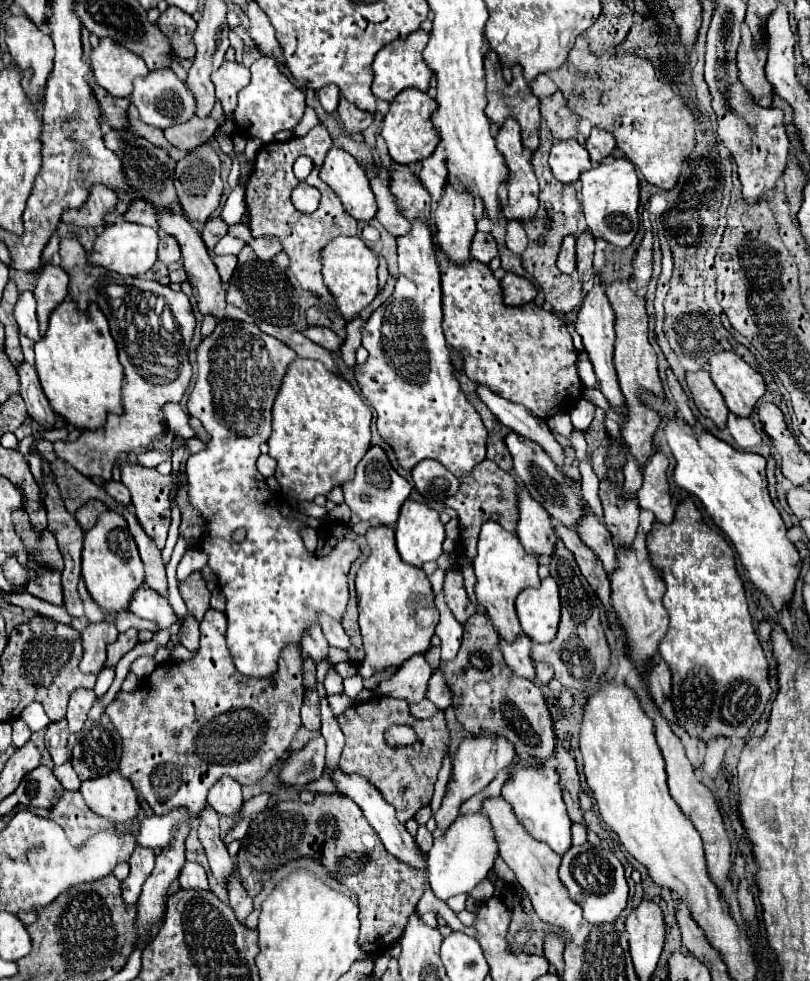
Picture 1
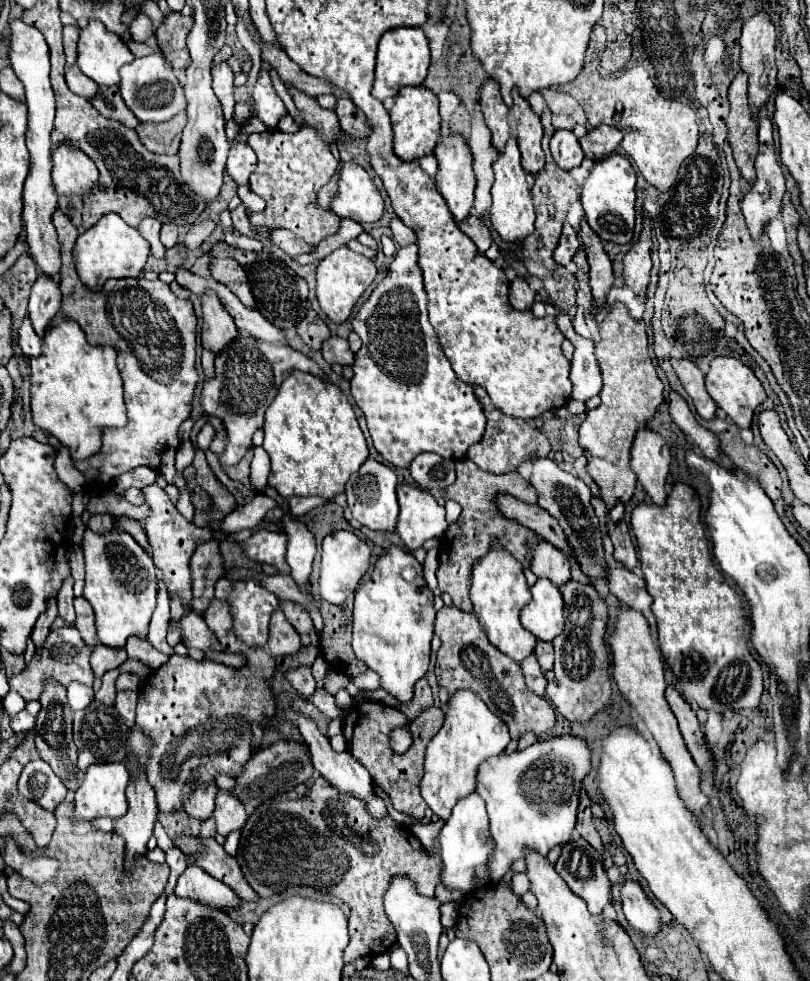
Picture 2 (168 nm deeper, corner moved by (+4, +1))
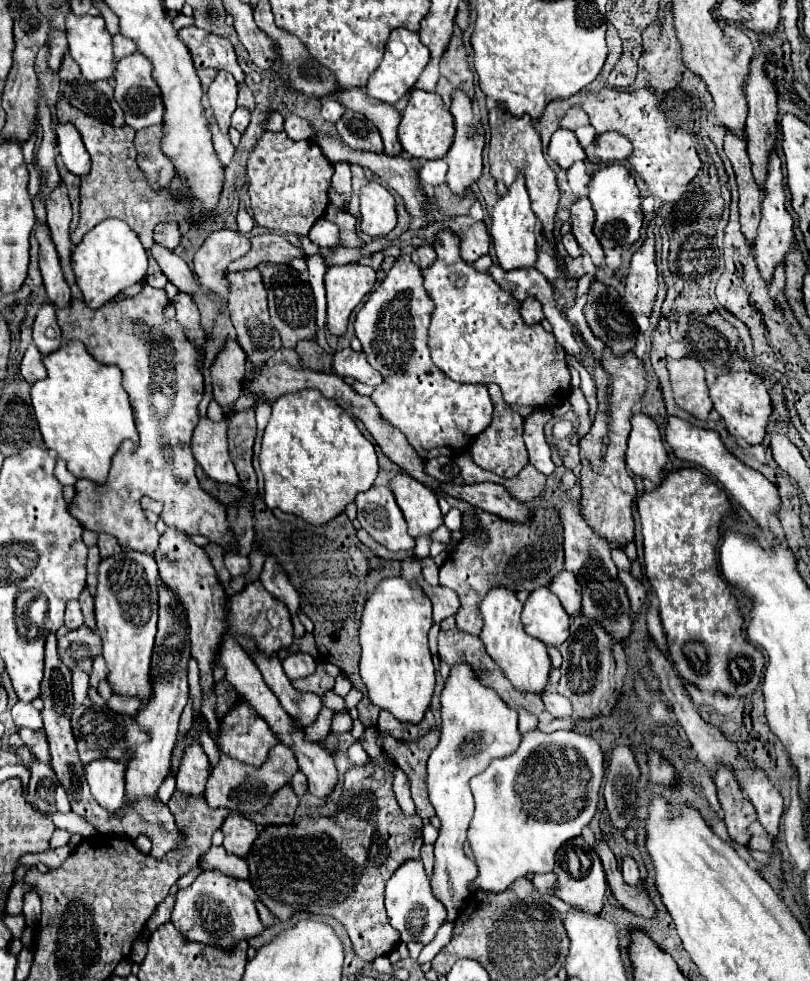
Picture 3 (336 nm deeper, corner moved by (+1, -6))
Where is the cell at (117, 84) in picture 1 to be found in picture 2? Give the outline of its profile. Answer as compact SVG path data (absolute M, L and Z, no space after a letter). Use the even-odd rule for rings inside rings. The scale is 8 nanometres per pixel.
M89 21L89 25L81 29L77 51L79 69L99 87L119 85L119 69L135 59L121 37L109 33L101 21Z

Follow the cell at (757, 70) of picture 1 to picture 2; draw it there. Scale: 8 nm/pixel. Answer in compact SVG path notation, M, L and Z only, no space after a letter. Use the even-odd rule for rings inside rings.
M737 73L733 83L729 85L731 111L727 117L727 137L733 147L735 161L741 169L741 177L745 181L753 181L755 177L753 161L757 157L759 141L757 141L757 121L747 101L747 85L749 77L745 77L745 73Z

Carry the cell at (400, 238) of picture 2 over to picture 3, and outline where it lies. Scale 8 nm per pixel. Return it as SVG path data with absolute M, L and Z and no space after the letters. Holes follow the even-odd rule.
M420 246L418 250L412 252L412 262L414 262L420 270L428 268L428 264L434 264L434 262L436 262L436 252L434 252L434 248L430 248L430 246Z

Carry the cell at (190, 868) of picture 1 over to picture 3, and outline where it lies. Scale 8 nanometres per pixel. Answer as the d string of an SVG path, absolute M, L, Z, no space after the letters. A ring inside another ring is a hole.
M206 870L188 888L176 892L172 924L192 942L232 950L238 942L264 932L264 924L256 912L256 900L258 896L248 882L228 878L220 870Z

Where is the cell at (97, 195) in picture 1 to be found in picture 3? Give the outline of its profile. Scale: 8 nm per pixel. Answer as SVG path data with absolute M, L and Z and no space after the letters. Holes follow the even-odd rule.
M58 124L56 136L58 136L58 148L60 148L66 168L76 176L88 174L90 156L84 148L84 142L80 140L80 132L76 132L76 128L72 128L72 124Z

